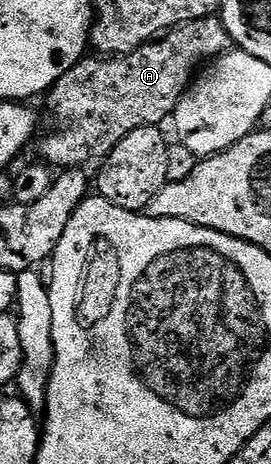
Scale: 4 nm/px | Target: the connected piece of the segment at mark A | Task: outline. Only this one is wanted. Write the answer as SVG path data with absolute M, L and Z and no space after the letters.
M210 16L175 26L154 38L148 46L141 46L130 54L82 58L48 91L49 110L57 127L41 143L36 143L41 153L38 154L40 161L54 168L85 168L96 158L97 161L105 159L117 147L119 140L131 136L135 128L160 127L161 122L168 123L174 117L181 98L193 86L198 71L230 50L231 39L227 28L220 17Z

